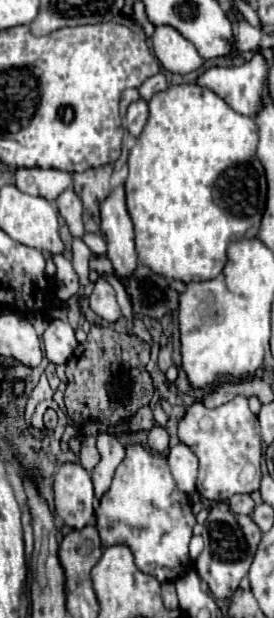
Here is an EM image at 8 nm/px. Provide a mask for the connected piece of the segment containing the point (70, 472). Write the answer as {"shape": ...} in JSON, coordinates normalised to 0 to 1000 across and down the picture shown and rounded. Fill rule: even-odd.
{"shape":[[[226,751],[197,770],[204,828],[255,854],[307,854],[343,838],[343,793],[328,767],[292,751]]]}

